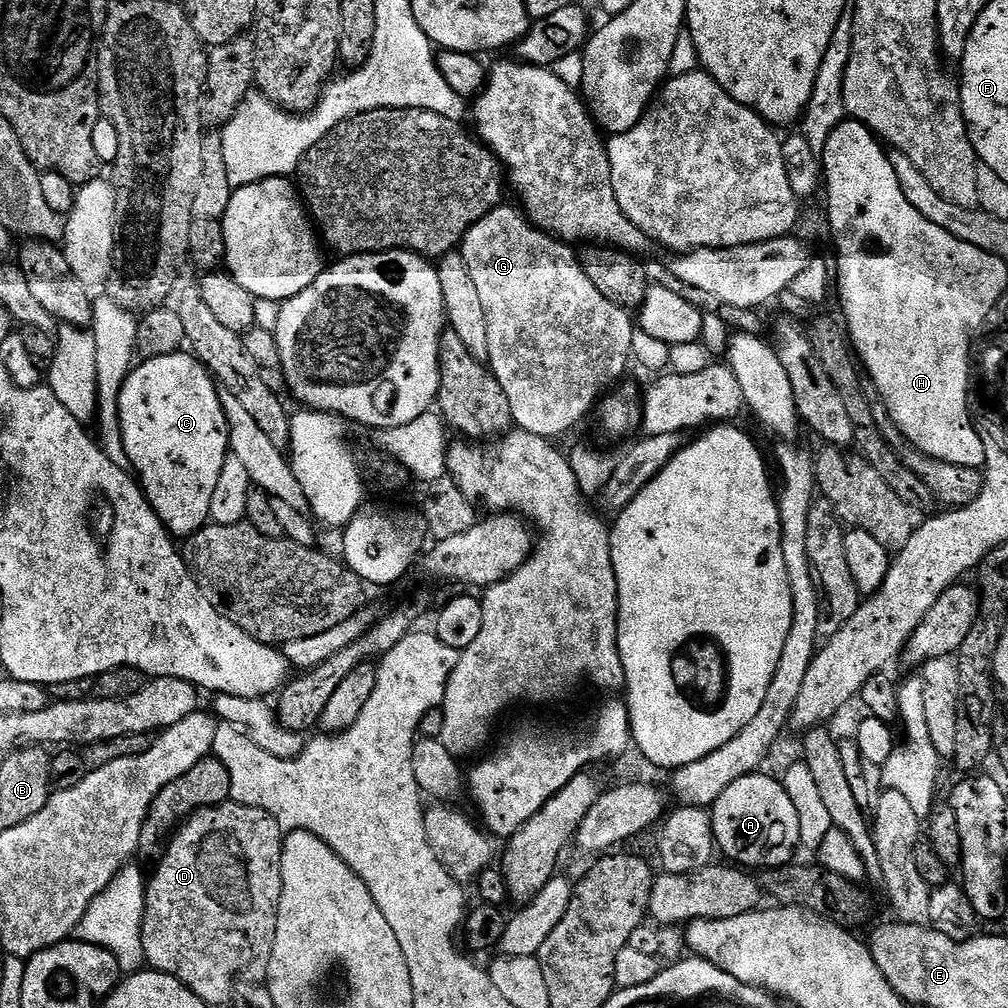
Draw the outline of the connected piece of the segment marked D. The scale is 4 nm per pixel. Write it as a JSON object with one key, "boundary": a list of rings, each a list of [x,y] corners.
{"boundary":[[[229,802],[216,804],[212,808],[199,808],[193,816],[188,817],[174,835],[167,841],[164,857],[155,865],[153,874],[146,884],[144,894],[144,925],[142,926],[142,950],[147,967],[153,972],[161,972],[173,976],[178,982],[185,984],[206,1006],[212,1004],[231,1005],[234,993],[241,978],[252,982],[260,982],[267,977],[268,963],[274,950],[274,934],[278,926],[278,906],[282,898],[282,854],[284,853],[284,836],[278,822],[261,808],[251,808],[245,804]]]}

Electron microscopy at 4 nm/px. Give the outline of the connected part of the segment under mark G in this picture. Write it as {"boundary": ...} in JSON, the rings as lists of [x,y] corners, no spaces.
{"boundary":[[[501,206],[494,209],[486,218],[477,222],[470,231],[464,235],[462,251],[464,261],[470,270],[470,278],[474,278],[474,287],[478,290],[482,310],[486,313],[486,330],[490,330],[490,354],[487,358],[487,365],[496,375],[496,380],[506,390],[506,399],[510,401],[512,411],[512,423],[519,431],[538,434],[549,438],[564,436],[571,428],[576,428],[584,420],[588,411],[597,407],[598,401],[613,387],[612,383],[624,372],[624,367],[630,363],[632,356],[631,338],[634,331],[634,320],[627,311],[619,308],[610,298],[602,298],[602,293],[595,288],[594,282],[586,278],[586,270],[582,270],[577,249],[571,243],[557,240],[549,232],[541,232],[527,215],[519,207],[507,208]]]}

